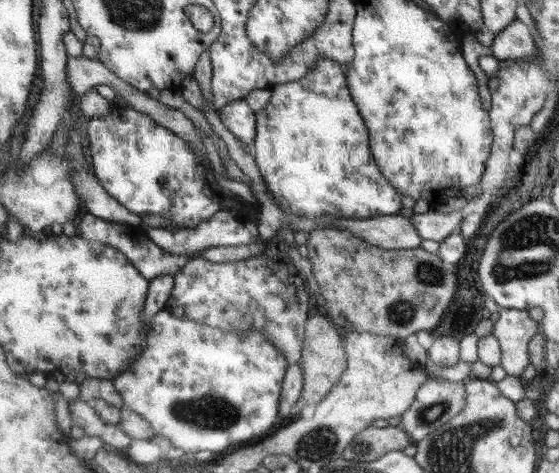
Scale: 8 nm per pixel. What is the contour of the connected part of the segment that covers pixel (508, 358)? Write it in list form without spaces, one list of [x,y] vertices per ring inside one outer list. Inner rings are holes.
[[[515,309],[499,310],[499,318],[493,325],[492,335],[499,341],[502,358],[501,366],[506,370],[508,375],[520,377],[525,367],[529,363],[528,344],[529,341],[537,334],[539,322],[533,320],[528,311]]]

